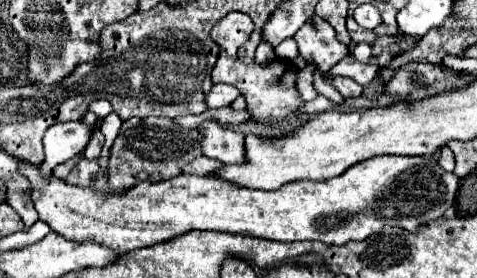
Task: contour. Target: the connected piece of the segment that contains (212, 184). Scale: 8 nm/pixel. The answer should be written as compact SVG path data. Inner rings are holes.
M372 157L364 163L357 163L342 175L326 181L292 181L282 185L276 191L256 191L240 187L226 179L216 177L198 177L198 175L178 175L166 183L138 183L132 191L124 195L102 195L94 189L80 189L66 185L62 179L52 177L44 181L40 167L28 167L20 161L28 179L32 183L32 201L40 219L50 225L52 231L64 235L66 239L96 239L106 247L128 253L142 247L152 247L184 235L188 231L226 231L226 233L250 233L256 237L272 241L320 241L326 244L344 245L348 241L364 241L368 235L380 233L386 225L398 225L408 231L418 231L426 221L438 219L444 215L446 207L454 203L458 191L458 177L446 173L438 163L432 163L424 157Z

